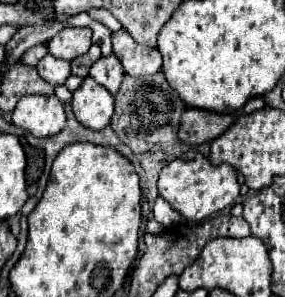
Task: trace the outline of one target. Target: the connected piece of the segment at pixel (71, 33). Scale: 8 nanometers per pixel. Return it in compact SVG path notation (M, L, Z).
M68 27L64 31L60 31L50 43L48 43L48 51L50 55L58 57L58 59L66 59L72 61L80 55L84 55L92 45L92 29L88 27Z

